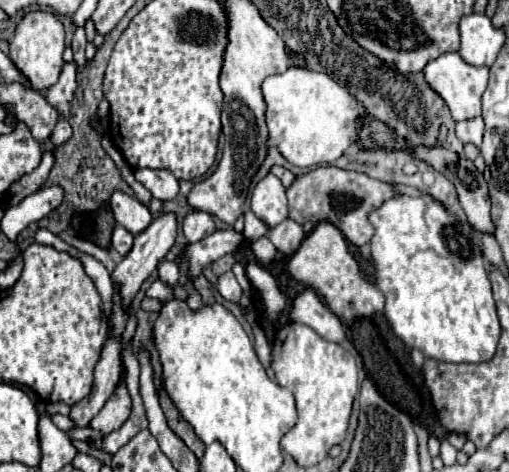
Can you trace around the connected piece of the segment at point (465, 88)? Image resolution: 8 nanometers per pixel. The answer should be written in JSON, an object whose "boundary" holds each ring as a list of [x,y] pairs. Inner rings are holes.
{"boundary":[[[443,53],[441,57],[437,57],[425,65],[423,75],[425,75],[425,81],[429,83],[429,87],[437,95],[441,95],[441,99],[447,103],[455,121],[463,121],[463,119],[481,115],[481,95],[487,87],[489,67],[473,67],[473,65],[465,63],[459,57],[459,53]]]}

